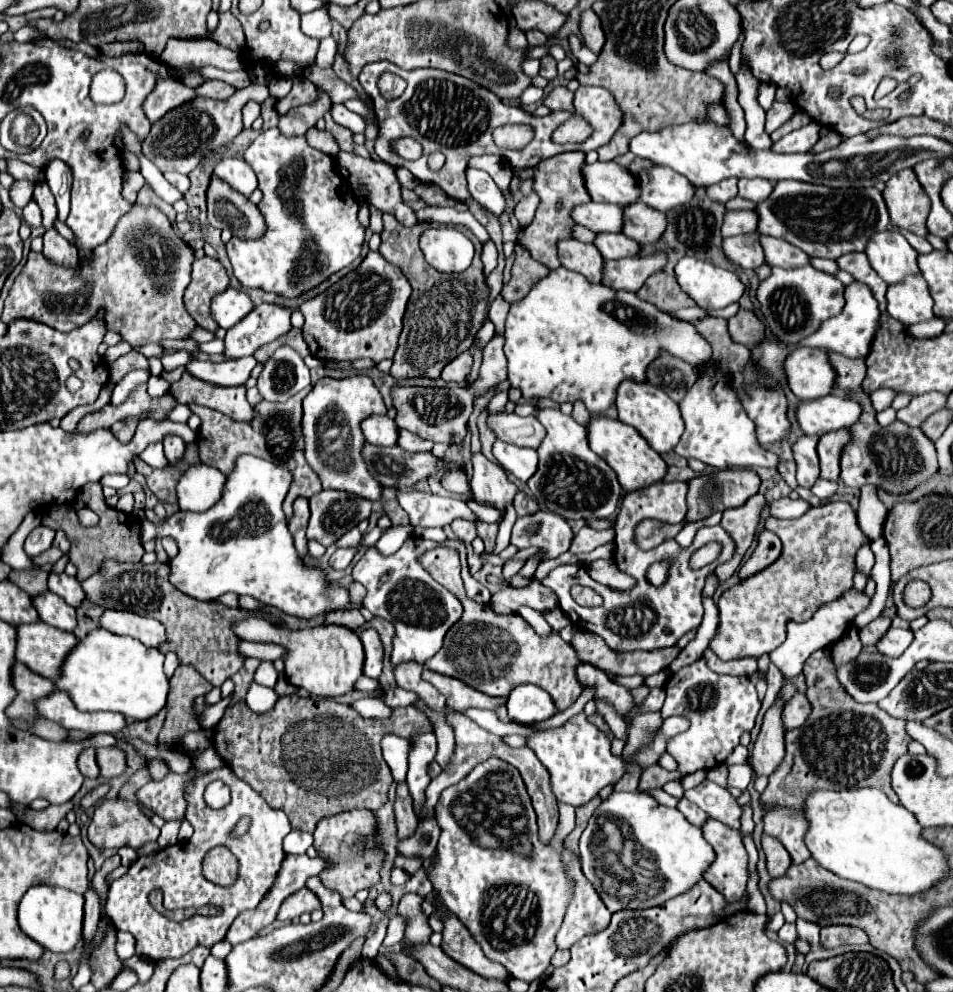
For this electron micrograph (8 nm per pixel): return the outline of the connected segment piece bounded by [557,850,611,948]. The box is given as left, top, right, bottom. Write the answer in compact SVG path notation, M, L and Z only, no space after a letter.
M567 850L563 854L563 860L567 862L569 874L577 888L567 908L563 926L557 932L557 948L571 948L577 940L595 934L597 930L605 930L605 926L609 926L611 912L605 908L593 886L583 876L579 860Z

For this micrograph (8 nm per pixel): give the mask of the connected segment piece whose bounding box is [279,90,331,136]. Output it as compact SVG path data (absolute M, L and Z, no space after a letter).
M319 90L319 96L315 102L311 104L303 104L297 106L293 110L289 110L287 114L281 116L279 120L279 130L287 136L299 136L305 134L311 126L317 124L317 120L331 108L331 100L329 94L325 90Z

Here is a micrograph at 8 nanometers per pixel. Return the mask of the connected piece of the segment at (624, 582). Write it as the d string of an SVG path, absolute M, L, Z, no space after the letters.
M595 560L587 566L587 570L589 576L613 590L629 590L635 586L635 578L621 572L613 560Z

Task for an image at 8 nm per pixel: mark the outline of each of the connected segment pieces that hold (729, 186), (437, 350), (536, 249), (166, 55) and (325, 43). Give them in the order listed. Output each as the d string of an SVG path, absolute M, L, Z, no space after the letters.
M729 178L729 180L721 180L713 186L707 188L707 196L713 198L715 202L721 202L725 204L727 200L735 198L737 196L737 178Z
M385 214L383 224L385 228L381 232L383 242L379 246L379 252L383 254L383 258L387 258L387 262L399 266L407 274L413 286L413 294L409 298L407 312L403 318L403 332L399 338L399 348L397 348L397 354L391 366L391 376L395 380L421 378L421 376L439 378L441 370L453 358L469 350L477 330L483 326L487 318L485 312L487 312L487 302L489 302L489 288L487 288L485 274L483 274L481 242L469 228L457 226L461 232L465 232L469 240L473 240L475 258L467 270L457 272L457 274L445 274L445 272L433 270L433 266L425 262L423 252L419 248L419 238L427 230L429 222L419 222L413 228L403 228L401 224L395 222L391 214Z
M563 152L553 158L547 158L545 162L539 162L535 166L535 176L533 176L535 186L533 188L539 194L541 204L537 208L533 222L529 226L525 226L523 230L519 230L517 242L523 244L523 248L529 250L531 256L537 262L545 264L549 270L555 270L561 266L559 256L557 256L557 242L573 236L571 234L573 226L575 226L575 222L571 218L573 206L591 202L589 192L585 190L583 176L581 176L581 166L585 166L585 152Z
M171 38L161 54L161 60L176 69L183 65L196 68L216 66L225 71L244 68L239 52L219 46L211 38Z
M333 36L323 38L321 46L319 46L319 52L317 52L317 58L315 58L315 64L319 68L331 68L333 62L335 62L337 48L339 48L339 44L337 44L337 40Z

